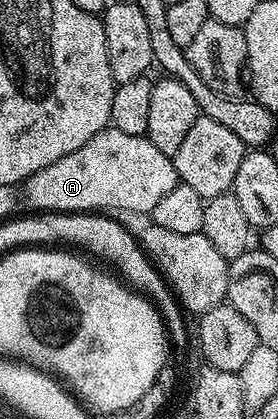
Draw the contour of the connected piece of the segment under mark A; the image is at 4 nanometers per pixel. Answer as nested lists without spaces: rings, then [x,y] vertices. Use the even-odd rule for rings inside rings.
[[[113,127],[102,129],[85,147],[65,155],[65,159],[57,159],[57,163],[49,163],[45,167],[22,182],[21,197],[28,205],[28,210],[39,213],[89,213],[92,211],[115,211],[120,209],[123,213],[143,213],[150,215],[153,207],[173,191],[173,187],[181,184],[179,173],[175,169],[175,162],[165,155],[165,151],[157,151],[146,135],[125,135],[125,131],[117,131]]]

